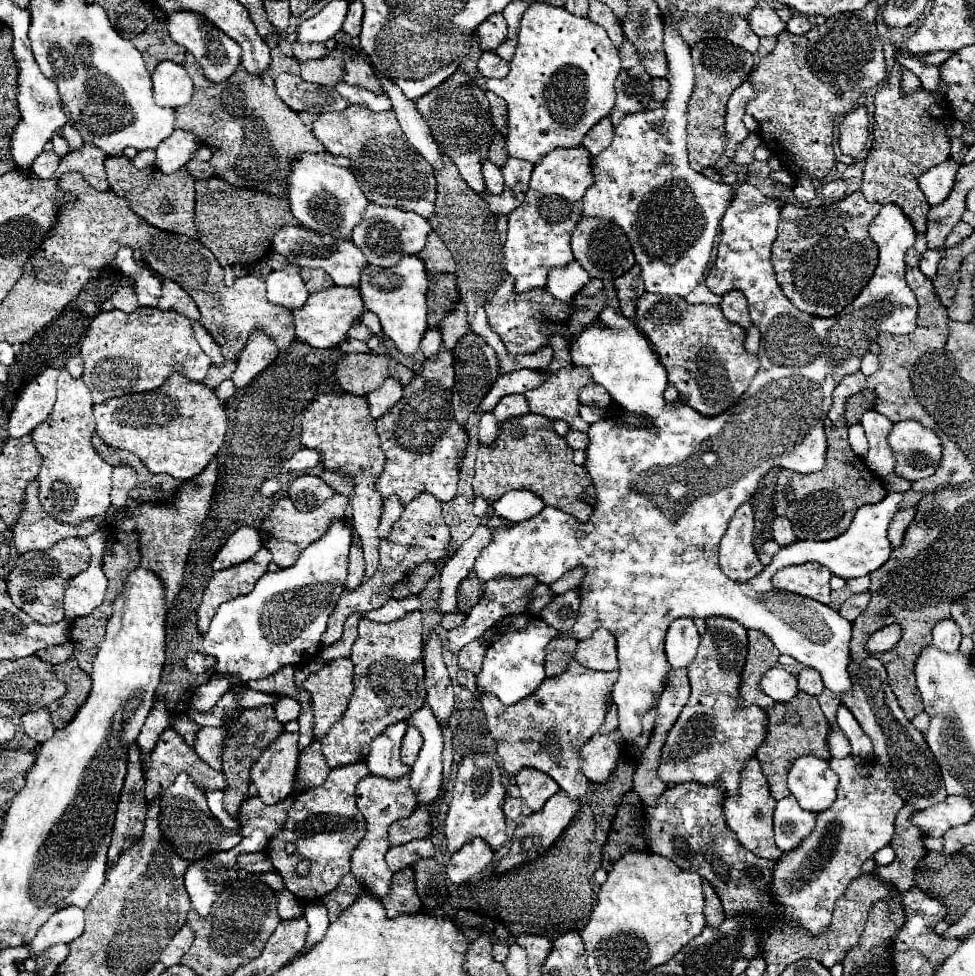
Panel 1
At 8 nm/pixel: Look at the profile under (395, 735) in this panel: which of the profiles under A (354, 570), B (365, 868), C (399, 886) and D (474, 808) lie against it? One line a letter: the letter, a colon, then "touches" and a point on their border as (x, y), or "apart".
A: apart
B: touches (389, 778)
C: apart
D: apart

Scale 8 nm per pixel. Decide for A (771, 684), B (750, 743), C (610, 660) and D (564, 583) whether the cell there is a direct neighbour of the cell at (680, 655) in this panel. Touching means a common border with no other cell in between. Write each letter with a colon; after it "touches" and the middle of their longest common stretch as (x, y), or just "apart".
A: apart
B: touches (696, 652)
C: apart
D: apart

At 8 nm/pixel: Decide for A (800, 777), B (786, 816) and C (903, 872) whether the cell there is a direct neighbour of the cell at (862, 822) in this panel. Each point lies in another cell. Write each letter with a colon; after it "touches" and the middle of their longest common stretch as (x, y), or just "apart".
A: touches (836, 788)
B: touches (806, 838)
C: touches (894, 824)

